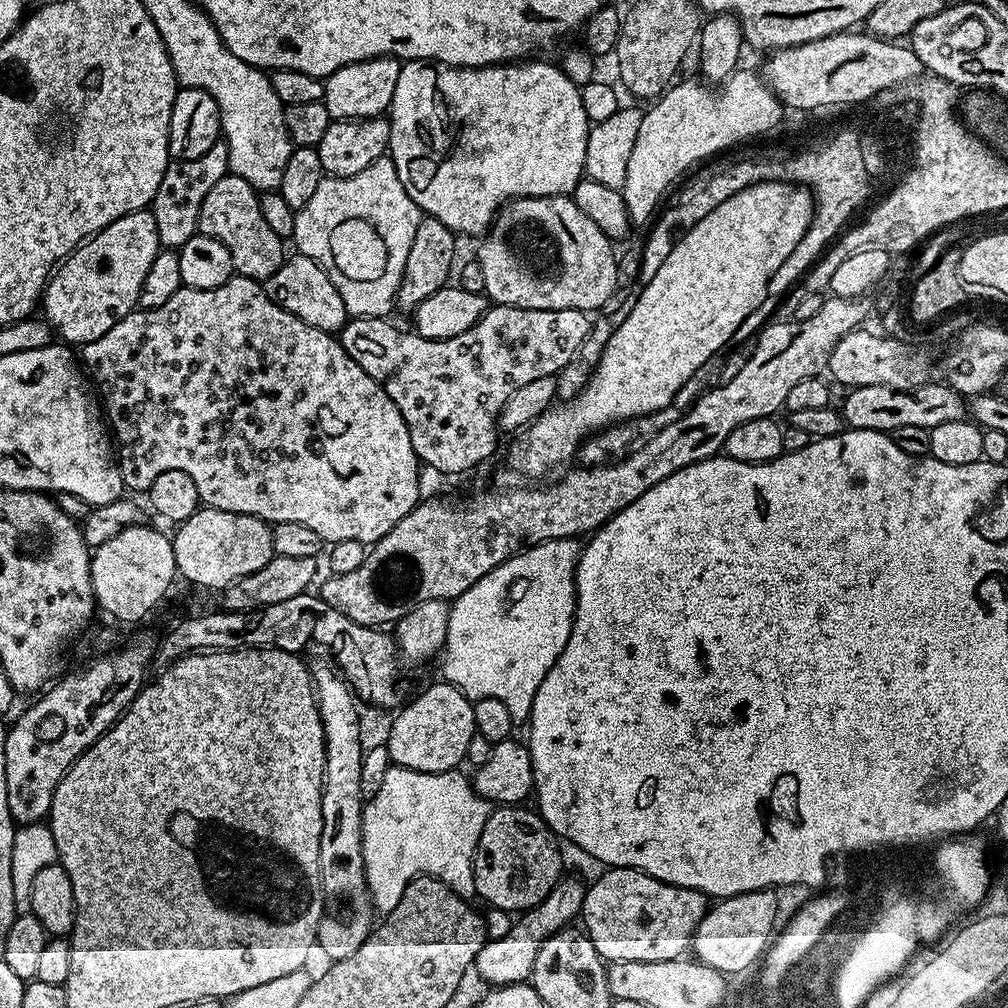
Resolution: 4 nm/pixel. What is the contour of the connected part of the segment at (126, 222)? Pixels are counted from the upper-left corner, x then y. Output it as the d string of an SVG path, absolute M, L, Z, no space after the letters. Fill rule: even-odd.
M151 211L131 212L110 222L110 226L85 240L61 260L48 277L42 297L43 319L69 346L83 346L102 338L110 326L126 318L139 305L142 281L161 251Z

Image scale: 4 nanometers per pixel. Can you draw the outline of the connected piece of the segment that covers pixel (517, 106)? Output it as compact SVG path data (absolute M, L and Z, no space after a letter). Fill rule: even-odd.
M406 60L401 63L398 87L390 109L390 142L387 155L402 178L402 186L410 198L414 198L424 216L438 218L450 231L468 236L483 237L492 227L497 212L510 200L521 200L527 196L568 196L578 186L585 175L584 159L590 121L583 109L581 89L569 78L563 67L552 64L528 64L532 62L509 62L494 64L491 68L455 68L449 64L438 64L427 60Z

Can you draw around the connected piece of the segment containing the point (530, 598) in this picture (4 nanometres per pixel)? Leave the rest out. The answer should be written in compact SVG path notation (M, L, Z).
M579 539L547 540L533 548L525 548L517 556L502 562L490 574L478 578L450 604L450 624L446 626L446 642L442 653L443 679L457 688L467 700L498 698L510 710L513 725L527 725L532 716L534 694L542 686L542 678L550 674L550 666L558 662L558 654L566 646L576 617L576 563L582 544Z

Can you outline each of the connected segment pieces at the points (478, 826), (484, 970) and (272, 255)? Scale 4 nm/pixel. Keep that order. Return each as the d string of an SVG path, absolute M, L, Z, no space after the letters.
M389 766L378 794L366 801L362 818L362 858L368 893L372 896L377 913L387 914L394 910L406 886L415 876L434 876L450 890L454 890L454 894L465 898L476 896L472 859L482 834L482 826L486 826L486 818L492 813L493 805L477 796L469 777L467 780L462 773L460 770L419 772Z
M561 875L559 882L546 894L546 898L537 908L529 908L513 923L511 930L497 940L489 939L478 950L478 958L474 965L485 985L503 986L506 984L523 984L531 977L534 958L538 958L538 950L542 950L542 942L556 932L563 932L569 927L572 919L579 917L584 910L584 899L588 893L585 881L576 876Z
M229 174L222 178L222 182L216 183L214 190L206 194L206 202L202 202L198 232L202 236L218 238L218 242L222 242L226 250L230 250L232 267L237 276L248 276L252 280L267 282L284 265L285 241L274 234L266 218L262 218L260 198L251 180Z

